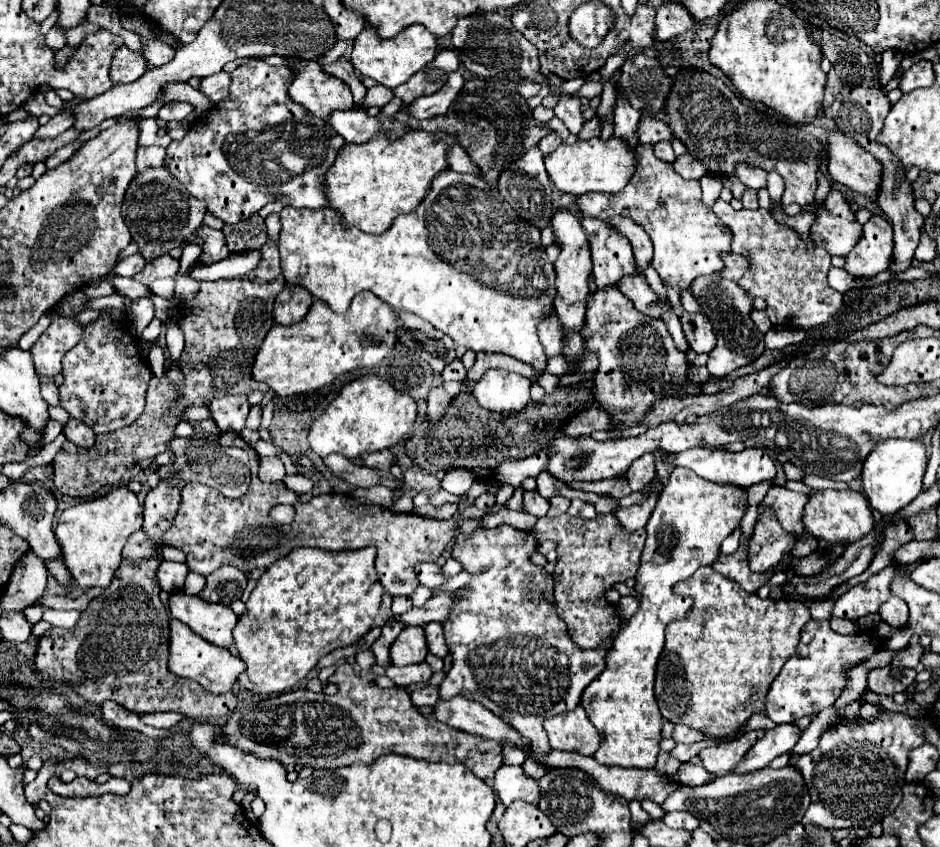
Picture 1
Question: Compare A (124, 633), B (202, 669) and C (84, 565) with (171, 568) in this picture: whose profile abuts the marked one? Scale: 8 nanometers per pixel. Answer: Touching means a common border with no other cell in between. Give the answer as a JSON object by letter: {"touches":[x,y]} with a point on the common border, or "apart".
{"A":{"touches":[156,574]},"B":"apart","C":"apart"}

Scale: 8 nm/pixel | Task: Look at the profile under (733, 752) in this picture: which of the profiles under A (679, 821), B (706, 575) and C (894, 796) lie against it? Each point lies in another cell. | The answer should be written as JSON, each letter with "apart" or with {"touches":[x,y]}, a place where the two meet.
{"A":"apart","B":{"touches":[731,739]},"C":"apart"}

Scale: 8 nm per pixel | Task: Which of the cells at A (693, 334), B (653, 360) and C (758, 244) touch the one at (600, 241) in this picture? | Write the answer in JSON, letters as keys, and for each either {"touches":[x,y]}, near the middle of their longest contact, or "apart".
{"A":"apart","B":{"touches":[607,286]},"C":"apart"}

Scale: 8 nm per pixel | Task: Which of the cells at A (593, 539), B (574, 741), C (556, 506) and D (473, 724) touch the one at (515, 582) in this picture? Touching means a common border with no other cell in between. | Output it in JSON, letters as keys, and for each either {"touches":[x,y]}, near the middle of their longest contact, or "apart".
{"A":{"touches":[567,626]},"B":{"touches":[551,716]},"C":"apart","D":{"touches":[494,714]}}

